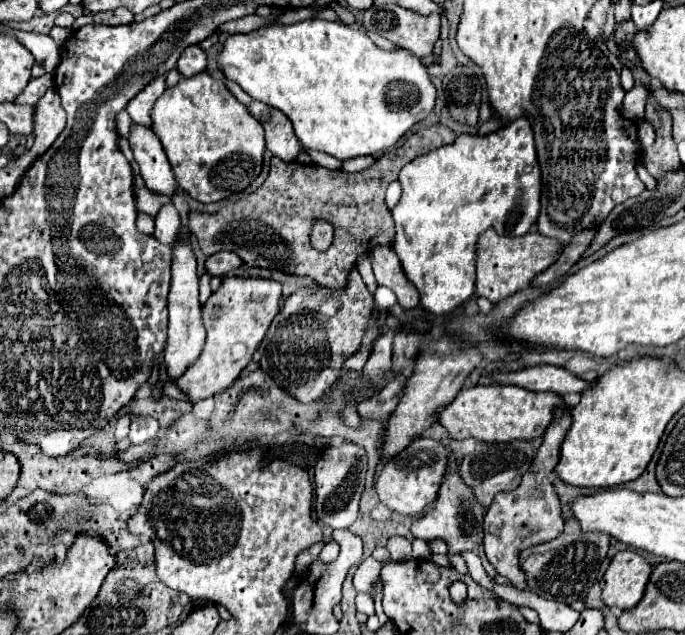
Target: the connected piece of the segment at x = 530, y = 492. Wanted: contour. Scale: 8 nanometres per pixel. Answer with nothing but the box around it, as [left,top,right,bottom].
[484,406,572,590]

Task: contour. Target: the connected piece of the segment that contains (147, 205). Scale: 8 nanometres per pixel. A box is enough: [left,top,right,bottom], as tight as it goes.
[136,190,168,218]

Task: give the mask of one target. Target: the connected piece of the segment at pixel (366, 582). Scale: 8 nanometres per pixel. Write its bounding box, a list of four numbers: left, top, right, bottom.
[354,558,384,594]

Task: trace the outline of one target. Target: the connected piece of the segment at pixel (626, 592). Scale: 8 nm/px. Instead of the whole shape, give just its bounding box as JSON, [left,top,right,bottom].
[600,550,652,610]

